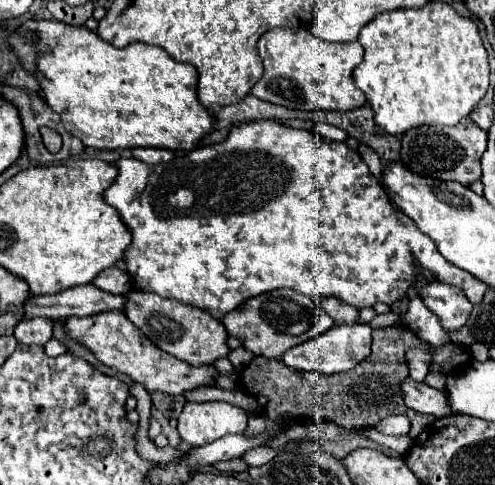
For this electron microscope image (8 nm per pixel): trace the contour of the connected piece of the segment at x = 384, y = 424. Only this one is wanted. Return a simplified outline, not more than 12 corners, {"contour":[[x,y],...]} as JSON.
{"contour":[[404,415],[386,417],[376,425],[382,435],[408,435],[410,421]]}

